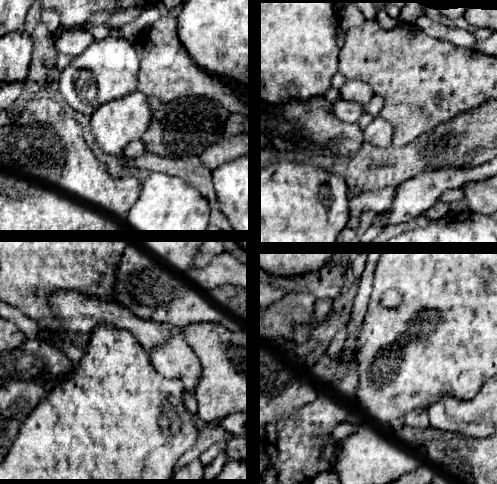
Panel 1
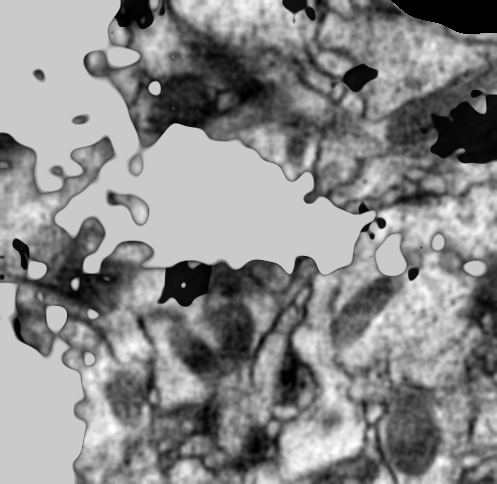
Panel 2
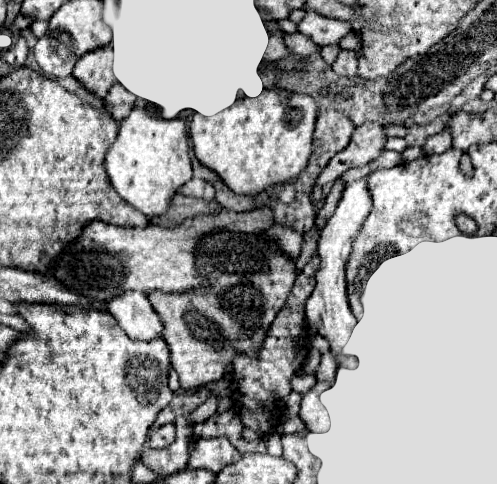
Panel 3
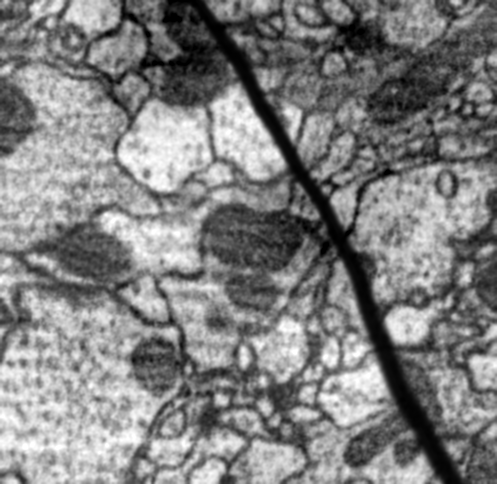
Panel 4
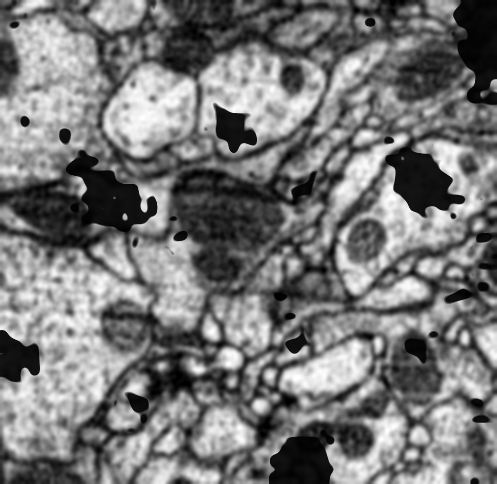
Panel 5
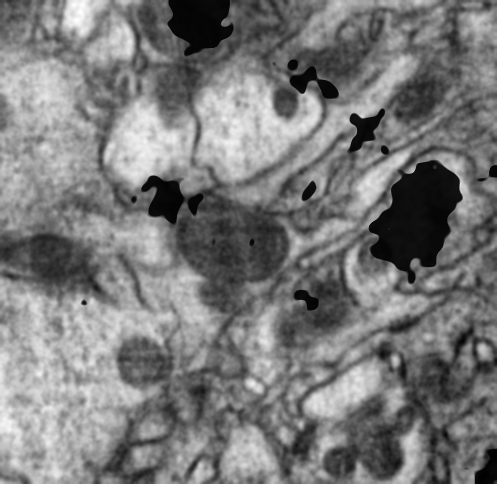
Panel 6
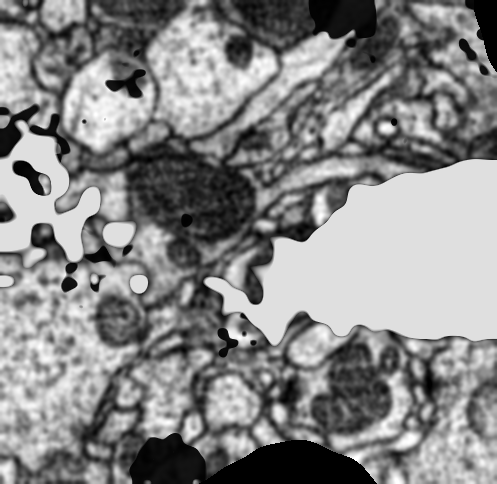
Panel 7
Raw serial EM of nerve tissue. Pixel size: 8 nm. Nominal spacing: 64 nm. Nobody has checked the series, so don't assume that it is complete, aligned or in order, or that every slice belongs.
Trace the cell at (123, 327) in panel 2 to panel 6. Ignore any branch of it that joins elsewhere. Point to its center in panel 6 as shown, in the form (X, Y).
(116, 281)

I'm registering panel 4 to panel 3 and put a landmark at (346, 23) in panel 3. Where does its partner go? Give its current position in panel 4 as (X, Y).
(329, 33)

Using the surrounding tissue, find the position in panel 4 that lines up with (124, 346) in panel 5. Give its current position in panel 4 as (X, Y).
(155, 380)

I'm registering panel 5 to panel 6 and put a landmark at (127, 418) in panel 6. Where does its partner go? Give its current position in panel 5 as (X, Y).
(105, 376)

